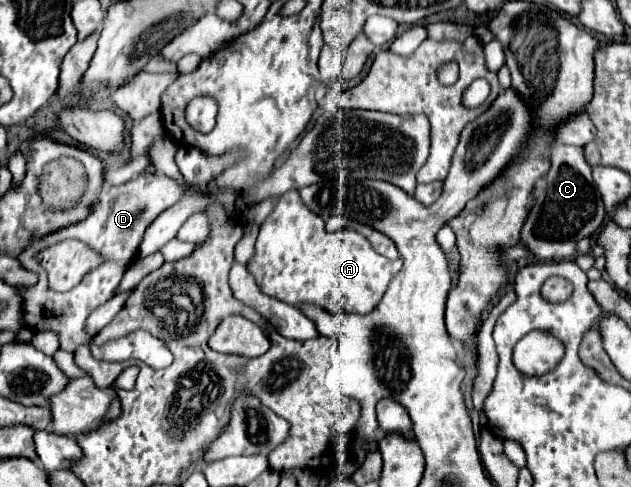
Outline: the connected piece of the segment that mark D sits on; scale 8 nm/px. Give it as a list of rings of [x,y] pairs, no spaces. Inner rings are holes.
[[[141,173],[139,177],[111,187],[107,191],[101,193],[99,201],[95,203],[91,215],[81,221],[79,225],[71,225],[67,229],[61,229],[59,233],[51,233],[51,237],[45,237],[43,241],[35,241],[31,243],[17,259],[25,265],[25,269],[33,271],[39,275],[39,281],[35,287],[31,289],[23,289],[23,297],[25,297],[25,313],[27,313],[27,327],[31,327],[33,331],[57,331],[59,339],[61,339],[61,349],[63,351],[75,351],[77,345],[81,343],[89,343],[91,335],[87,335],[83,331],[85,319],[89,317],[89,313],[103,305],[105,301],[109,301],[113,297],[115,287],[119,285],[127,265],[133,261],[135,257],[135,249],[139,247],[139,241],[143,237],[143,231],[147,229],[147,225],[151,225],[151,221],[165,209],[173,207],[181,197],[183,197],[183,189],[187,189],[185,185],[179,185],[173,177],[165,175],[165,173]],[[67,239],[79,239],[83,243],[87,243],[89,247],[93,247],[95,251],[99,251],[105,257],[105,263],[91,271],[79,287],[67,291],[67,293],[57,293],[53,289],[47,287],[45,281],[45,271],[41,269],[41,265],[37,263],[35,255],[41,253],[43,249],[67,241]]]

